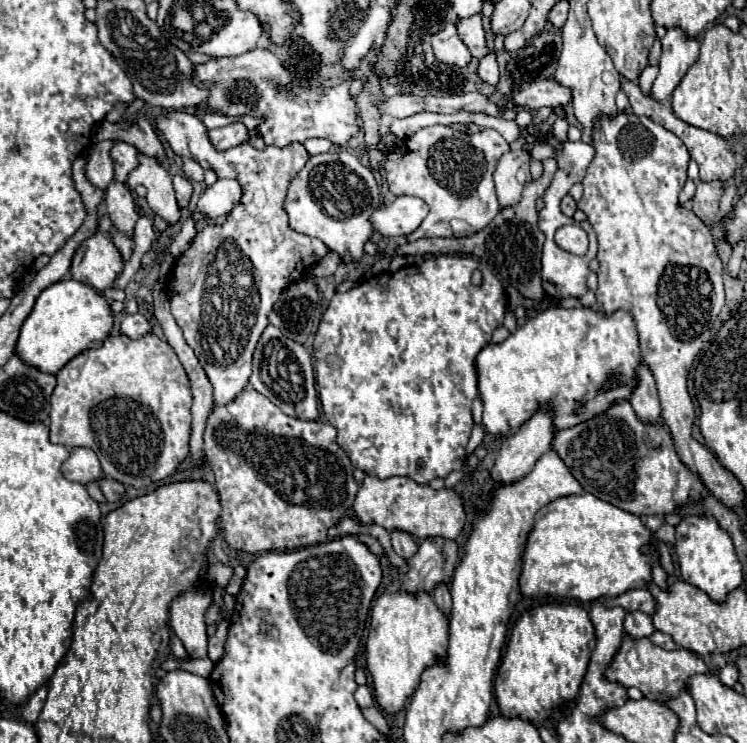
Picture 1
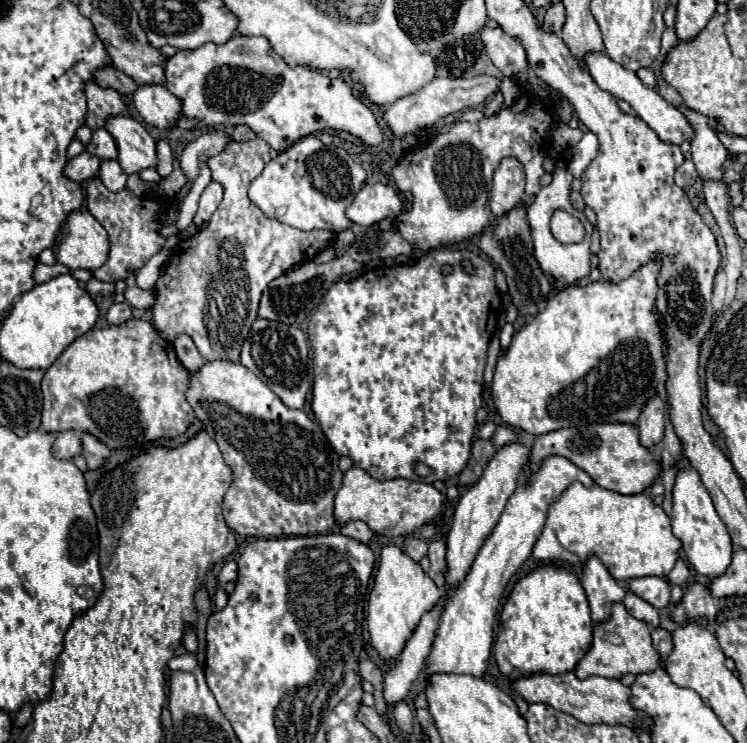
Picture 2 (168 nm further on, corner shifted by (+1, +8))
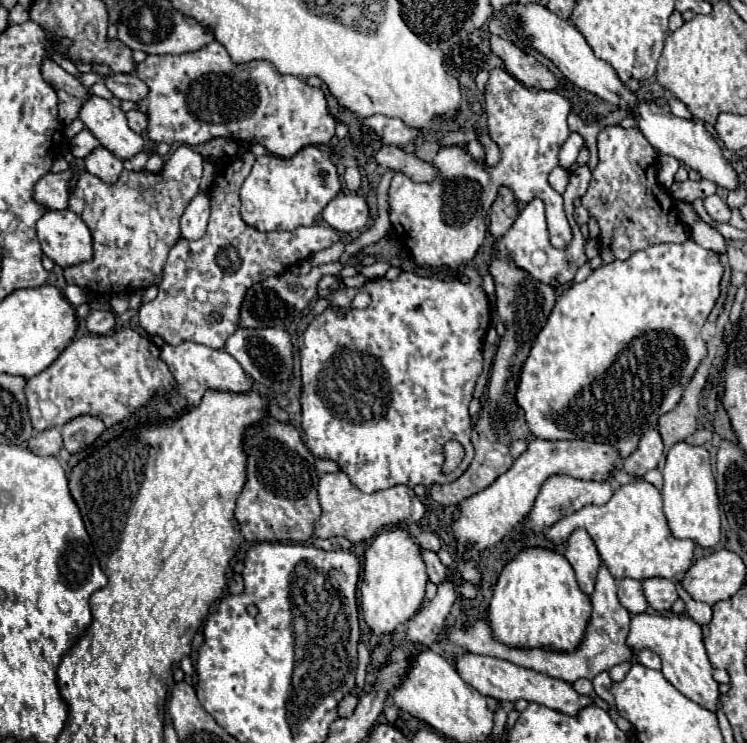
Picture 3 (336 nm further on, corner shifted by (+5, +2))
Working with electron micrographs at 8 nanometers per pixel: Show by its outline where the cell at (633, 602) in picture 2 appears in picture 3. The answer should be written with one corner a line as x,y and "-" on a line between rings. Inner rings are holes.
630,577
620,579
618,581
618,599
632,615
644,613
648,609
648,601
642,591
642,581
638,581
638,579
630,579

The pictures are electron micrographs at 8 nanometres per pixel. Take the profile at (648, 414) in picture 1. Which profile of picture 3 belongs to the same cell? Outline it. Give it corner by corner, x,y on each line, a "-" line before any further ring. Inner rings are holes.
652,427
652,431
648,431
640,439
638,449
628,459
624,459
622,469
630,477
644,477
650,469
658,465
660,457
662,457
662,439
658,433
658,427

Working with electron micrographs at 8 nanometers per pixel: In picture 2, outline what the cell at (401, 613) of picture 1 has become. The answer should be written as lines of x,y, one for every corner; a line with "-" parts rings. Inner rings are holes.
398,547
382,549
382,559
368,599
366,623
370,631
370,643
384,661
396,661
400,657
406,641
416,631
416,625
420,623
422,615
434,609
440,597
442,591
436,587
436,583
422,571
422,567
414,559
402,553
402,549

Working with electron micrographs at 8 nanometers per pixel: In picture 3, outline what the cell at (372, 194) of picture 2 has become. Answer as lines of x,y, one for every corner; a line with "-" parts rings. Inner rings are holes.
356,193
338,195
322,209
322,219
340,233
362,229
368,217
370,217
368,203

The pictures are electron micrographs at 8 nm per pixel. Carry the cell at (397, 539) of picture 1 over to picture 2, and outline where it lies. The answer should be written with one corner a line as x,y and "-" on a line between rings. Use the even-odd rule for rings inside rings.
408,535
404,539
404,551
408,557
412,557
414,561
420,561
422,557
426,557
428,553
428,543
420,537
414,537
414,535

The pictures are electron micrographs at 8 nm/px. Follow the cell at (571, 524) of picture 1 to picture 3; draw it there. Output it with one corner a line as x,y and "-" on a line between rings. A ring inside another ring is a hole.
644,479
620,485
614,491
612,499
600,507
586,505
580,511
564,517
548,529
546,537
554,543
564,543
576,527
584,527
592,535
596,549
614,579
680,579
680,575
684,575
684,571
688,571
688,567
692,565
696,543
692,539
678,539
672,535
662,511
660,491

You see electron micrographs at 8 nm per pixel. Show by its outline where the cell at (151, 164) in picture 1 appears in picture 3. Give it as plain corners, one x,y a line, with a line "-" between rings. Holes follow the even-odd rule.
90,93
82,103
78,117
84,121
86,129
90,129
94,137
122,161
144,149
142,137
128,127
124,111
108,99

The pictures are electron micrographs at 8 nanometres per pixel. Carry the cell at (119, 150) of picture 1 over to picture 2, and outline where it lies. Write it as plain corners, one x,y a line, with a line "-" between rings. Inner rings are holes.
96,129
92,135
90,145
86,147
88,153
100,157
100,159
116,159
118,157
118,147
114,137
106,129

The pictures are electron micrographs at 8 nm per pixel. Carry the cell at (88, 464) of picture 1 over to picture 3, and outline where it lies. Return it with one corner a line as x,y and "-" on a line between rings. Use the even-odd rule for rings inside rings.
58,427
44,429
26,441
26,447
36,455
56,455
62,449
62,433

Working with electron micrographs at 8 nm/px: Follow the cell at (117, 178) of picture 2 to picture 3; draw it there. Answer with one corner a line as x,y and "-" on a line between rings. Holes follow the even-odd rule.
102,145
96,147
90,155
84,157
84,165
86,165
86,169
88,169
92,175
104,179
106,183
116,181
116,175
120,175
120,171
124,169
122,161
120,161
116,155
112,155
112,153
110,153
106,147
102,147

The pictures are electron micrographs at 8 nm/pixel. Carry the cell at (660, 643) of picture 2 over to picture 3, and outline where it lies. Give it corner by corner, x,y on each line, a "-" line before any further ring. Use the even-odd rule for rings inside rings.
644,649
644,651
638,651
638,663
642,663
644,667
648,667
648,669
660,669
662,665
660,665
660,657
656,655
656,653
652,653
650,649

